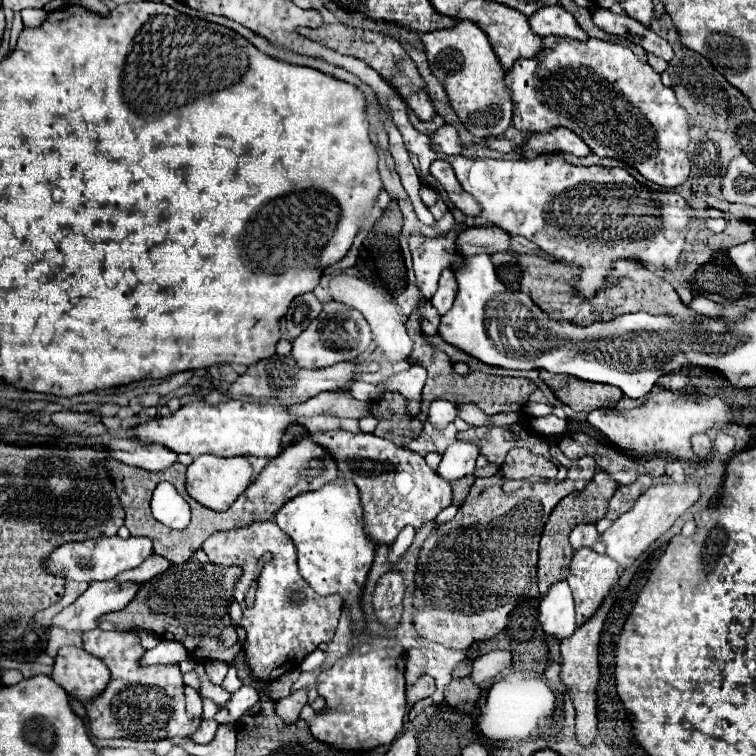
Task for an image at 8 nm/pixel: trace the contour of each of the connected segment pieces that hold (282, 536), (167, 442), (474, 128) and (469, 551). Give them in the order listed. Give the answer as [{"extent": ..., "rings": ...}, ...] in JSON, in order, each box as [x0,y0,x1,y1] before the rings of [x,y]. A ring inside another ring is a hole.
[{"extent":[202,520,344,680],"rings":[[[266,520],[254,522],[244,528],[214,532],[202,544],[202,550],[214,564],[244,568],[244,574],[236,584],[234,598],[244,612],[242,626],[246,628],[246,660],[250,664],[250,670],[260,680],[276,680],[284,672],[298,668],[304,656],[314,652],[322,642],[332,640],[344,600],[340,594],[318,596],[298,576],[296,548],[288,534],[282,532],[276,522]],[[252,582],[256,582],[256,602],[252,608],[248,608],[244,598]]]},{"extent":[134,400,296,458],"rings":[[[228,400],[220,404],[190,402],[178,412],[156,418],[134,428],[134,438],[142,442],[156,442],[172,452],[186,452],[192,458],[200,454],[214,456],[266,456],[274,458],[282,452],[284,432],[296,424],[296,416],[282,404],[250,404],[242,400]]]},{"extent":[422,20,512,138],"rings":[[[460,20],[454,28],[424,34],[422,42],[426,44],[430,68],[446,88],[462,124],[480,138],[500,136],[512,124],[512,96],[504,82],[506,72],[494,54],[486,32],[472,20]]]},{"extent":[414,456,596,650],"rings":[[[562,456],[564,466],[568,468],[568,478],[562,482],[528,482],[520,490],[506,494],[502,490],[504,474],[496,474],[490,478],[476,478],[468,498],[460,506],[458,514],[444,524],[438,524],[422,544],[420,550],[420,572],[426,576],[432,586],[418,586],[414,594],[414,624],[420,636],[440,642],[444,646],[464,650],[470,648],[472,642],[488,640],[502,632],[508,624],[510,612],[524,598],[538,598],[536,586],[536,560],[538,560],[538,542],[542,536],[542,528],[552,512],[552,508],[568,494],[582,490],[596,472],[596,462],[592,456],[584,456],[578,460],[568,460]]]}]

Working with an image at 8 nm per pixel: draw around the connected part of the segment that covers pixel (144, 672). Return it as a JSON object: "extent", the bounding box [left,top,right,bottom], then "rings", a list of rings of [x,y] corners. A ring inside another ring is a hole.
{"extent":[82,628,202,742],"rings":[[[94,628],[82,634],[82,642],[82,648],[92,656],[98,656],[112,674],[104,692],[100,692],[94,700],[82,702],[88,714],[90,732],[96,738],[130,738],[156,742],[166,738],[192,736],[200,728],[202,718],[190,718],[184,708],[182,674],[178,664],[142,666],[140,658],[146,650],[140,644],[138,634]]]}

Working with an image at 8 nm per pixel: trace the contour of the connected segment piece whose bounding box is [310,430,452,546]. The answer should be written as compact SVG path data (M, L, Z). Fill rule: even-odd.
M316 432L310 434L324 448L334 454L342 476L352 480L360 490L360 502L364 510L364 532L376 544L392 544L404 526L412 526L416 532L440 514L440 510L452 504L452 484L434 472L424 456L418 452L396 446L386 438L378 438L366 432Z

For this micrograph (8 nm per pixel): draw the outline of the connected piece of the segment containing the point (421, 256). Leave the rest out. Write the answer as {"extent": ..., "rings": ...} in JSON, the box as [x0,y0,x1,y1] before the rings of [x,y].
{"extent":[410,228,462,300],"rings":[[[460,228],[435,238],[424,238],[418,233],[410,236],[410,252],[414,260],[416,282],[422,294],[430,300],[438,288],[440,272],[444,268],[456,270],[462,262],[462,254],[456,250],[454,240]]]}

